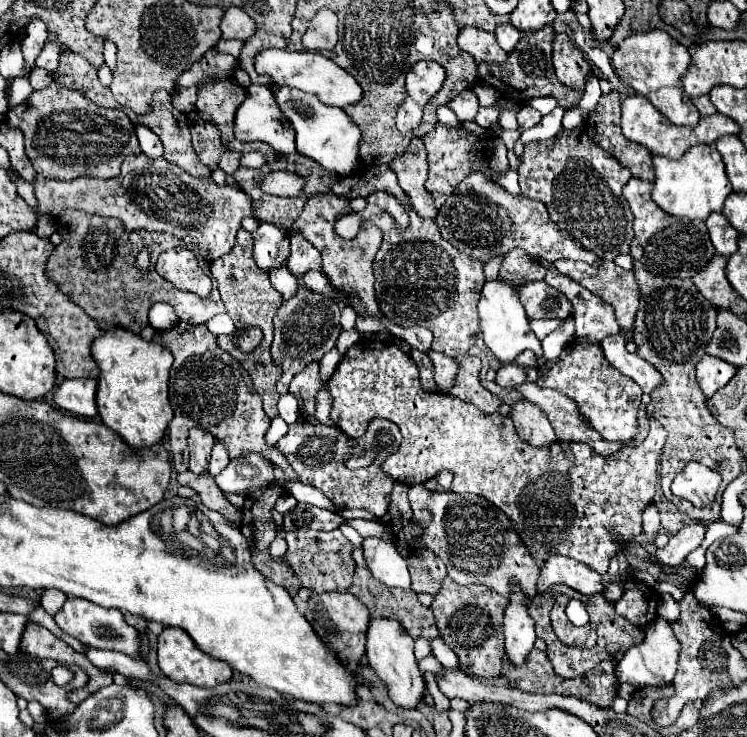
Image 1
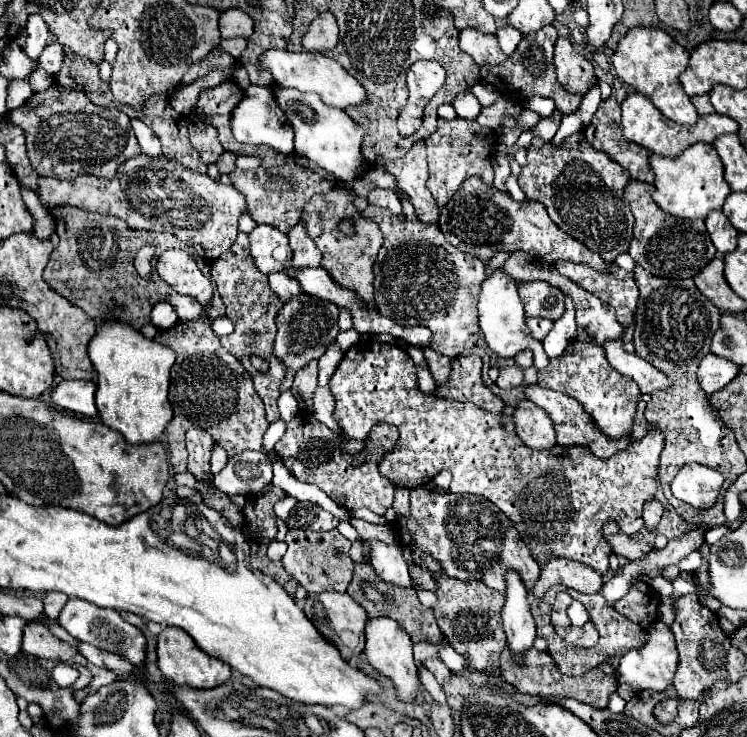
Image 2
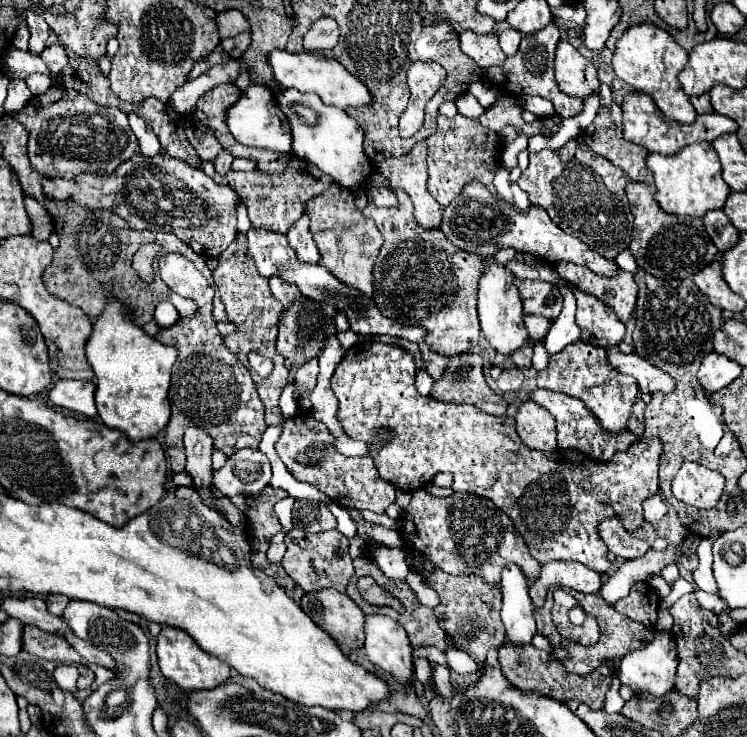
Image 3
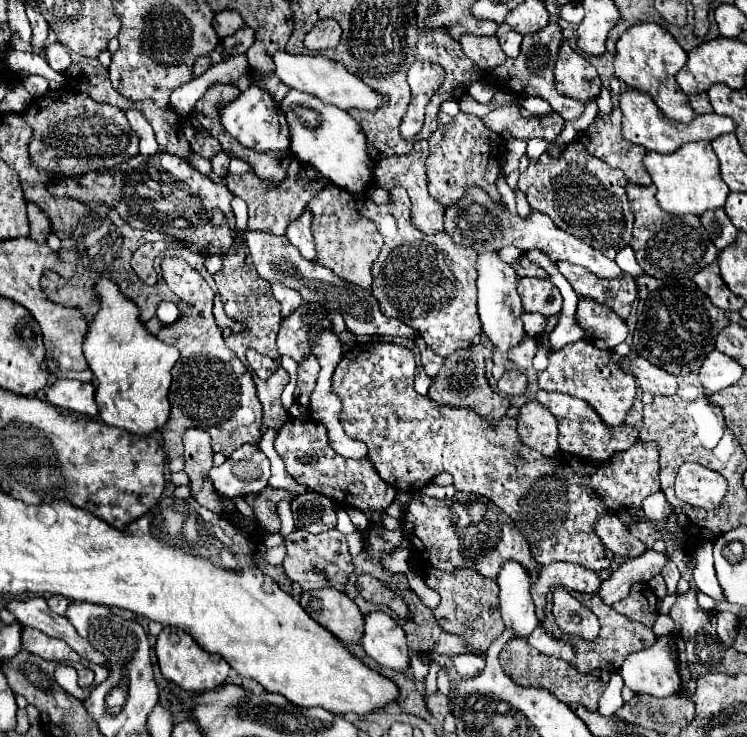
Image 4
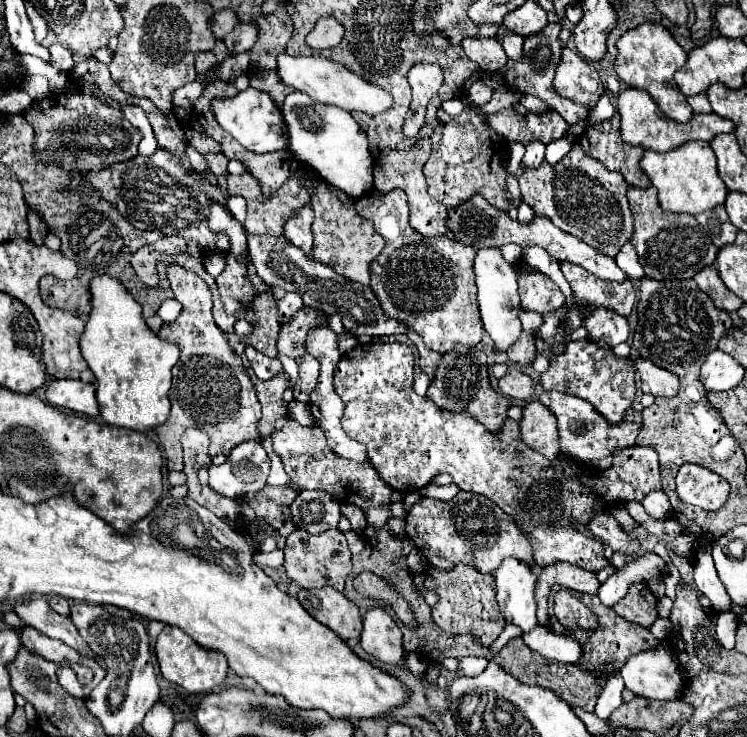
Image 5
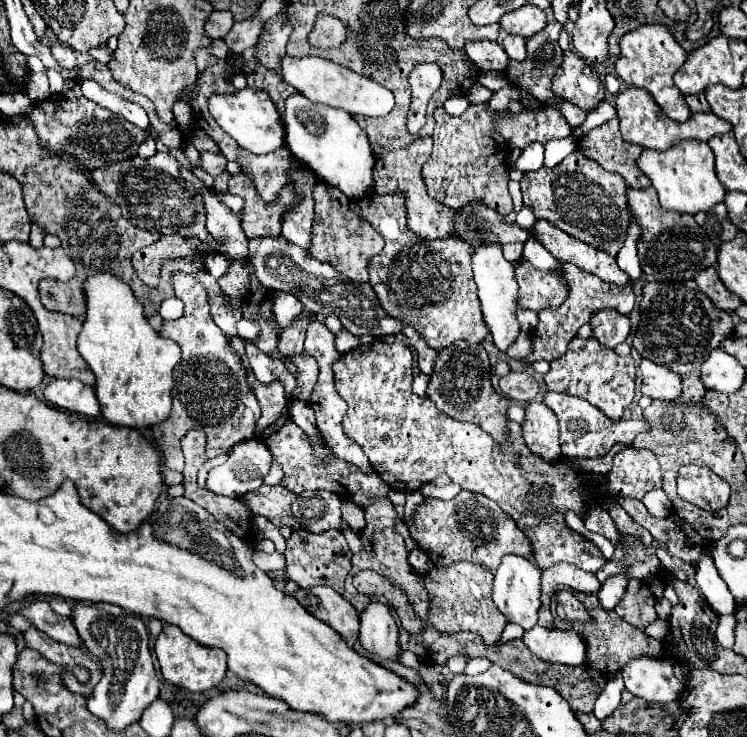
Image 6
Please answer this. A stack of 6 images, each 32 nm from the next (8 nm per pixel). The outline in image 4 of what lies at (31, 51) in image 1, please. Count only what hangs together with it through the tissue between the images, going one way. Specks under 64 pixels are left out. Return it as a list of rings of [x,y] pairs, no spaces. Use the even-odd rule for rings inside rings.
[[[26,6],[26,14],[28,14],[28,20],[30,20],[30,24],[32,24],[32,32],[34,32],[32,44],[42,48],[42,46],[44,46],[44,40],[46,40],[46,36],[48,36],[48,24],[46,24],[46,20],[44,20],[32,6]]]

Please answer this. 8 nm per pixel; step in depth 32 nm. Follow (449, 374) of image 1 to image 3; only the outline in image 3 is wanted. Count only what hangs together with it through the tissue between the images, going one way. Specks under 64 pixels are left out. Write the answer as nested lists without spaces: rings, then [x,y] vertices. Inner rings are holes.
[[[420,342],[418,346],[420,346],[420,352],[422,352],[422,362],[424,362],[426,372],[428,372],[434,380],[440,380],[444,368],[446,368],[446,360],[448,360],[448,358],[444,358],[444,356],[440,356],[440,354],[436,354],[436,352],[432,352],[426,342]]]

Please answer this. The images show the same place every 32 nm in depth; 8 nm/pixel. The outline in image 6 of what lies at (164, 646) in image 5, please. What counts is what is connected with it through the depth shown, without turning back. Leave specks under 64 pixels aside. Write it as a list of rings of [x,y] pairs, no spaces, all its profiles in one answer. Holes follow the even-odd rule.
[[[164,624],[160,636],[156,638],[154,652],[156,652],[164,680],[192,692],[204,692],[204,690],[216,688],[228,670],[224,652],[220,652],[218,648],[204,648],[202,644],[196,644],[190,636],[180,632],[180,628],[176,628],[174,624]]]

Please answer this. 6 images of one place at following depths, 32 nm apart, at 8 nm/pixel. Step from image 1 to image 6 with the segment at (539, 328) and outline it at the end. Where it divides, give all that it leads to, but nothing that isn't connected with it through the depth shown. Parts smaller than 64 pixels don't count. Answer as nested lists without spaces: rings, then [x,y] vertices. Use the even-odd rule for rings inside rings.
[[[518,306],[518,308],[516,308],[516,320],[520,322],[520,328],[522,328],[524,332],[532,332],[532,330],[534,330],[534,324],[536,324],[536,312]]]

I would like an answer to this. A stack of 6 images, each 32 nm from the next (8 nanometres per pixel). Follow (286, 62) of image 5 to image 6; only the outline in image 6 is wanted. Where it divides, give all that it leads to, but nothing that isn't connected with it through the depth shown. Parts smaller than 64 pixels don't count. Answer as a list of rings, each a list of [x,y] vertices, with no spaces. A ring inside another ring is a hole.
[[[282,58],[282,76],[292,84],[300,94],[304,94],[314,104],[324,104],[340,108],[352,116],[380,118],[394,108],[394,96],[388,88],[374,82],[368,76],[360,76],[340,64],[334,64],[324,58]]]

